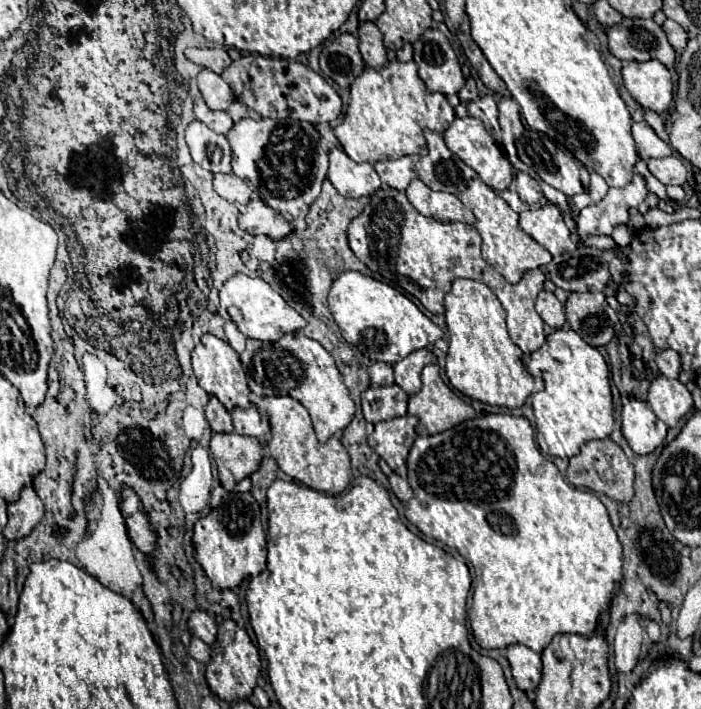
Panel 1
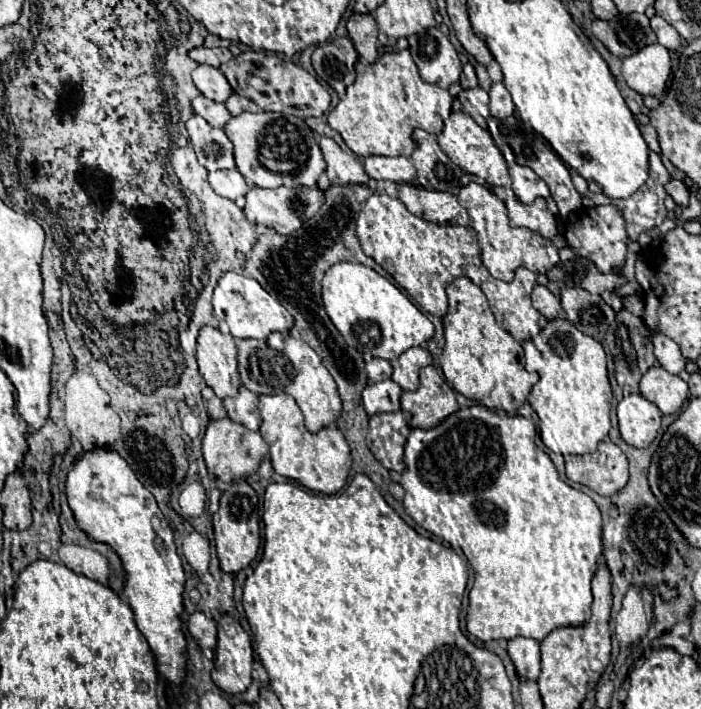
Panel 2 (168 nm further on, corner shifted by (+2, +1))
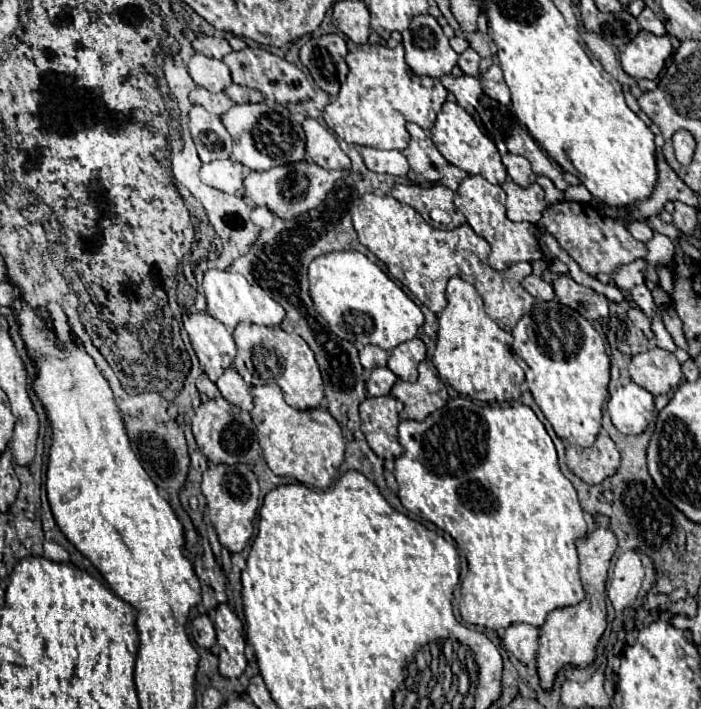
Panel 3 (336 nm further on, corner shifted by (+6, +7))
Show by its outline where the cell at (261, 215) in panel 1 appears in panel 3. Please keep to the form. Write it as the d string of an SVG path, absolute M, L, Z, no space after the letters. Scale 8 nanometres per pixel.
M303 159L301 163L271 167L269 171L251 171L245 177L245 195L257 205L269 207L275 215L283 219L295 219L297 215L315 209L333 189L335 181L341 177L341 171L327 171L313 161Z

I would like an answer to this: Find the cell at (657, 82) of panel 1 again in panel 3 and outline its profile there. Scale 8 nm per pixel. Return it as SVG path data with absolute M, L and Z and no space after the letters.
M639 31L637 37L629 41L621 53L623 71L635 79L657 79L671 51L673 47L669 35L653 35L649 31Z

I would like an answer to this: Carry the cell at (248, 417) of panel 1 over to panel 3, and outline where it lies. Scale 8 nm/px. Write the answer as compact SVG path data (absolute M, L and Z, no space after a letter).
M229 367L229 371L225 371L225 373L217 379L217 387L219 387L221 395L223 395L229 403L241 407L243 411L251 411L251 409L253 409L251 393L249 393L251 387L243 381L243 377L241 377L233 367Z

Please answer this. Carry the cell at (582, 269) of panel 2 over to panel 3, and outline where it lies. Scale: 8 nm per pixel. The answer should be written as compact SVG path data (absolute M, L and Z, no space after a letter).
M637 259L637 261L617 269L611 277L621 291L631 291L635 285L641 285L645 281L645 273L647 273L647 261Z

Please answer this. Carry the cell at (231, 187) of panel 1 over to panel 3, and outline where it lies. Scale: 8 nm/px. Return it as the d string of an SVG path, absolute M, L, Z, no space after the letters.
M232 156L225 161L213 161L213 163L205 163L201 167L201 181L219 189L219 191L225 191L225 193L231 193L231 195L241 195L243 193L243 175L245 175L245 169L241 163L237 163Z

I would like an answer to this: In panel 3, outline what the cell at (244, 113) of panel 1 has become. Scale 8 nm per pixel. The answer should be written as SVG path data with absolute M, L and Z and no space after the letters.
M231 83L225 93L235 101L235 103L249 103L249 89L243 87L243 85L237 85L237 83Z

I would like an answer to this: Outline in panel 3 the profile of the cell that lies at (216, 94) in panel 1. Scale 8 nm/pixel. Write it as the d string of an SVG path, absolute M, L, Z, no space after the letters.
M195 53L189 61L189 75L197 85L211 93L219 93L231 85L229 67L221 59L213 59L203 53Z

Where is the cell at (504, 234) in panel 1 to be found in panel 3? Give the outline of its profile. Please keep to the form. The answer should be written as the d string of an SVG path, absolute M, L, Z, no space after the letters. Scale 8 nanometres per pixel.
M471 175L459 185L459 197L455 197L455 207L463 211L467 223L473 227L477 235L489 241L491 255L489 265L497 271L507 269L517 261L535 261L541 259L539 231L533 223L513 223L505 215L505 191L499 185L491 185L481 175Z

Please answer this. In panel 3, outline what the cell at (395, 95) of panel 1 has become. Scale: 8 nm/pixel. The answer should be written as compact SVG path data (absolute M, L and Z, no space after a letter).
M385 45L359 47L355 53L349 53L345 61L349 65L347 81L323 111L325 123L341 139L353 145L403 151L409 143L409 133L405 129L407 121L417 123L425 131L433 127L435 117L445 103L447 89L439 79L419 77L413 73L405 63L403 45L393 49Z

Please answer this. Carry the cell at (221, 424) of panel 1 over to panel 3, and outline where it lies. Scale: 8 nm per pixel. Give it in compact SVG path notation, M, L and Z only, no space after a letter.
M203 373L199 379L197 379L197 389L203 393L203 395L207 395L209 399L213 399L213 397L219 397L219 389L217 389L217 385Z

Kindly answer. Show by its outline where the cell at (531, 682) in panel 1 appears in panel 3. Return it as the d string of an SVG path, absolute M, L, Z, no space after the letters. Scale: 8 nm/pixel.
M527 623L511 625L505 629L503 635L503 647L511 651L521 663L529 665L535 659L537 653L537 639L539 639L539 629Z

